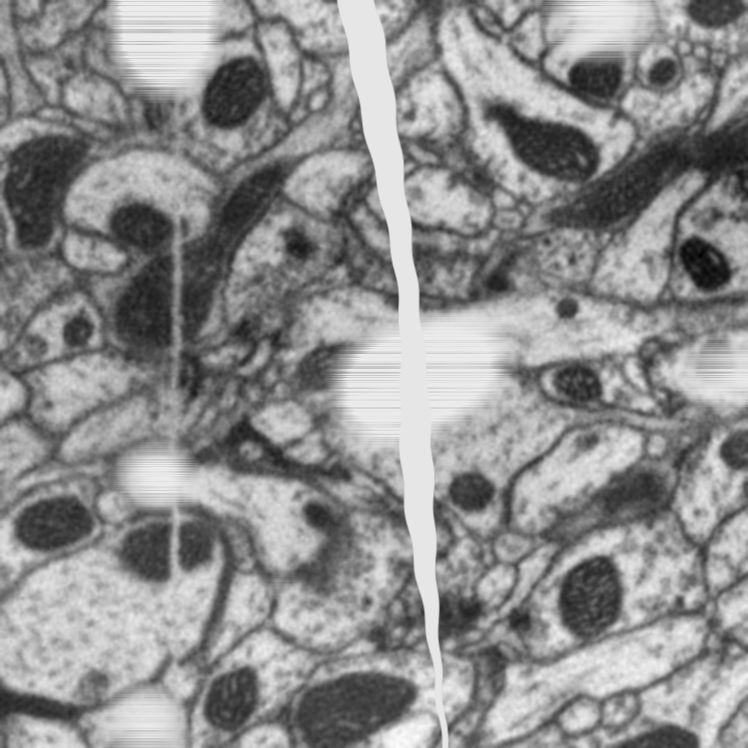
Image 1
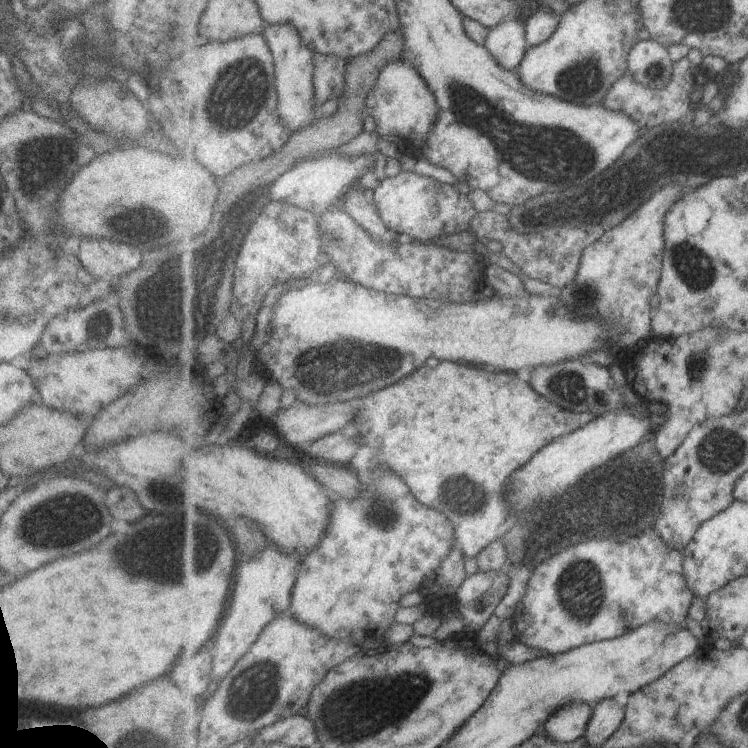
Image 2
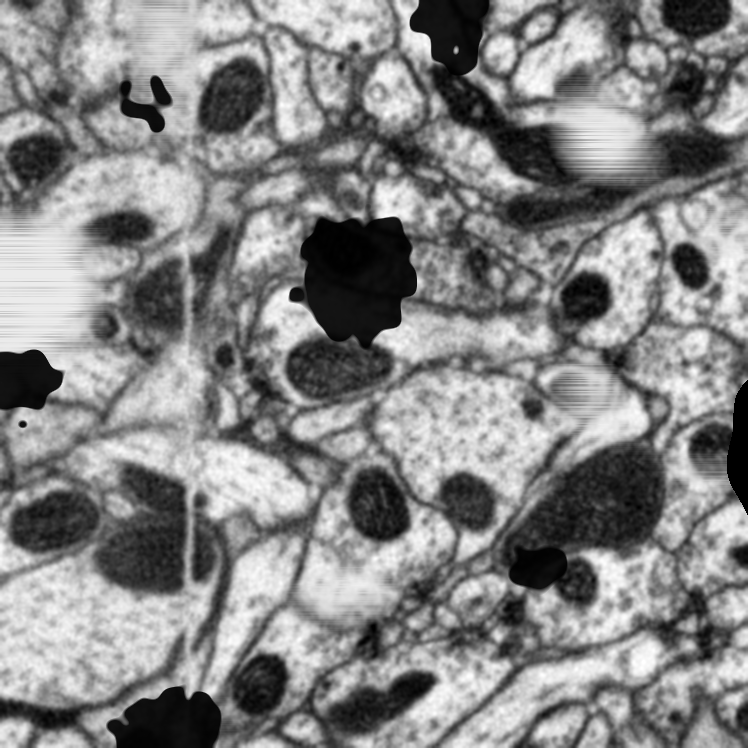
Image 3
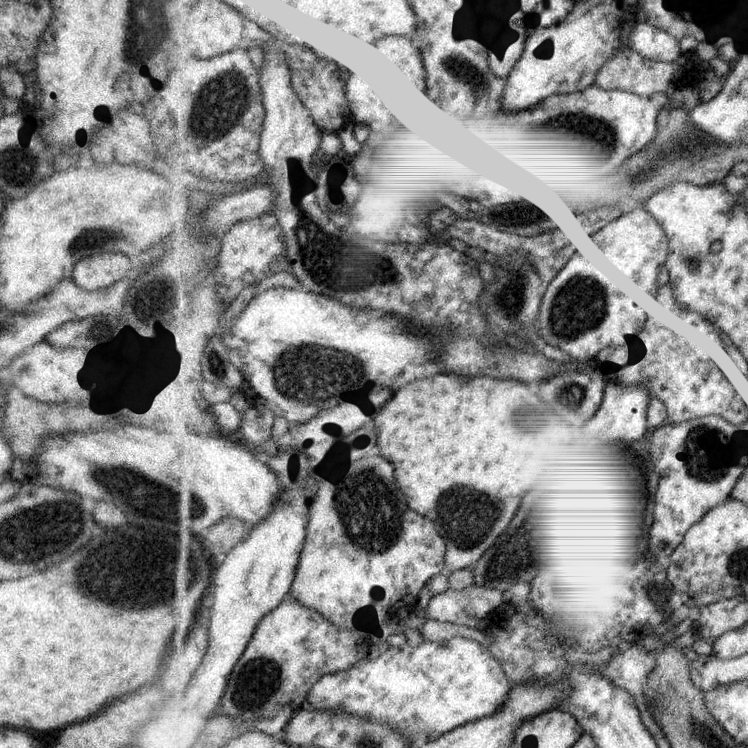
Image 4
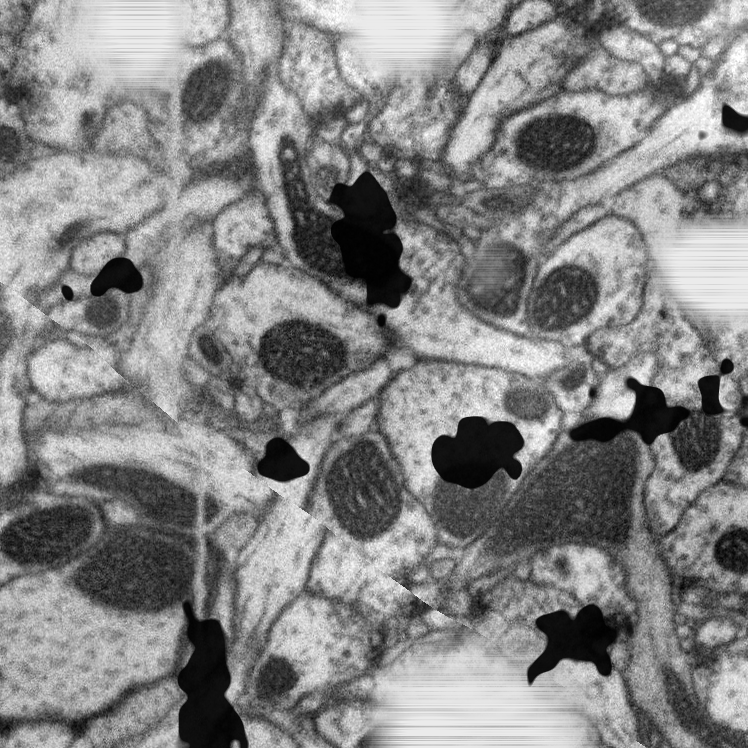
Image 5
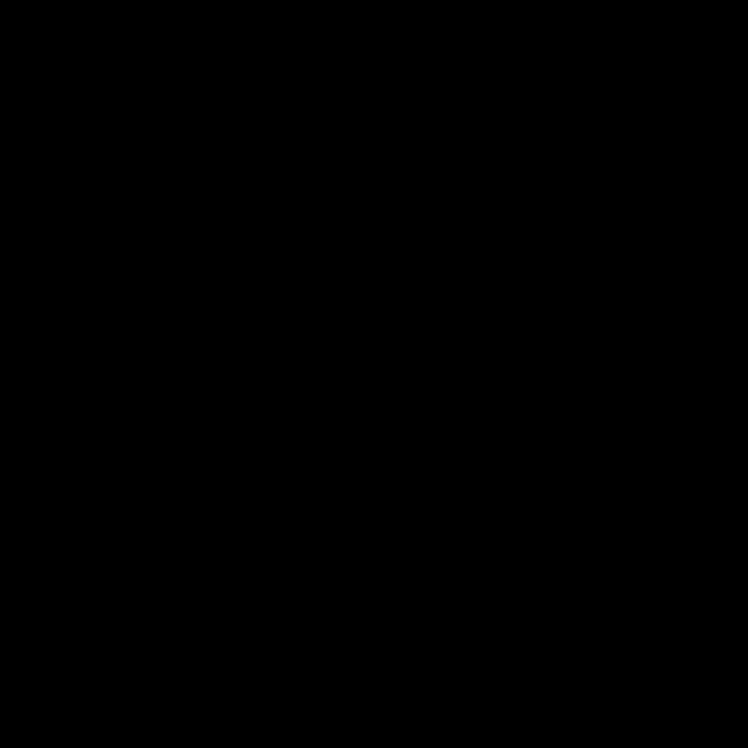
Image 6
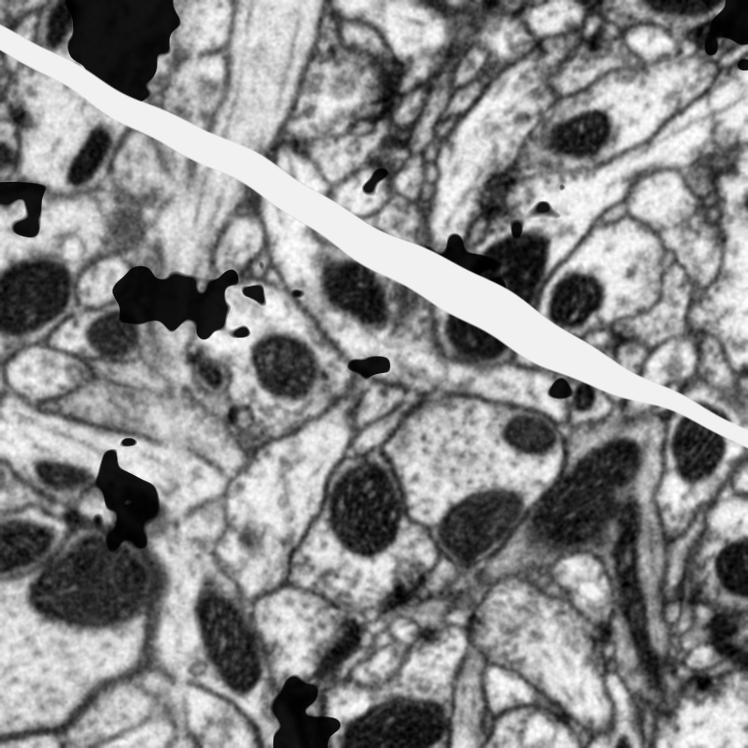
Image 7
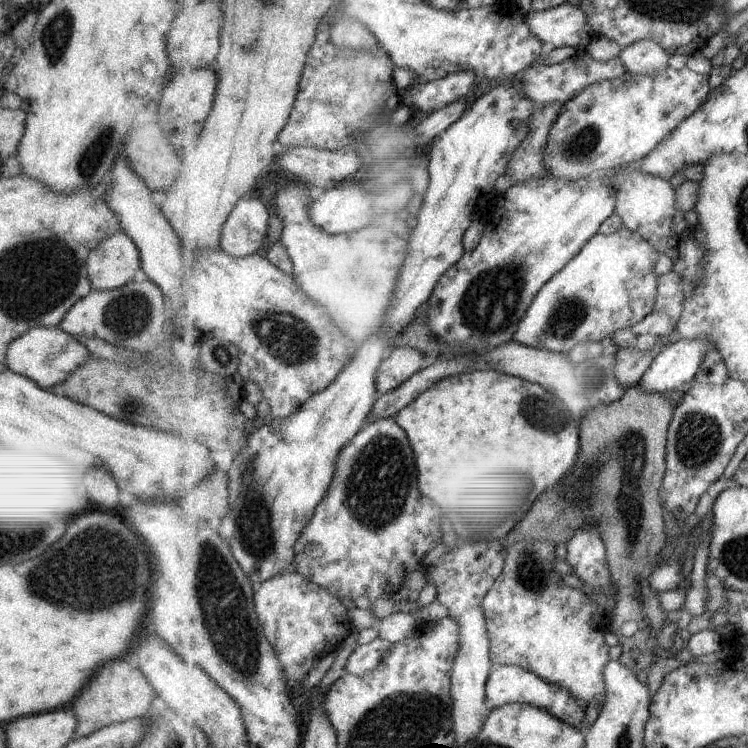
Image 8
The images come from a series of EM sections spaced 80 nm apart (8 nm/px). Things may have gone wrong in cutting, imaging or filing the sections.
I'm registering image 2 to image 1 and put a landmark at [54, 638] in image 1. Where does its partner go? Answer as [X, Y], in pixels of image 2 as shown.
[62, 637]

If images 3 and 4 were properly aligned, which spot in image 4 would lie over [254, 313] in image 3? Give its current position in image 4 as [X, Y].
[245, 324]

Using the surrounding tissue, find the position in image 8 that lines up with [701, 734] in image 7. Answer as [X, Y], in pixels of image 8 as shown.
[709, 718]

